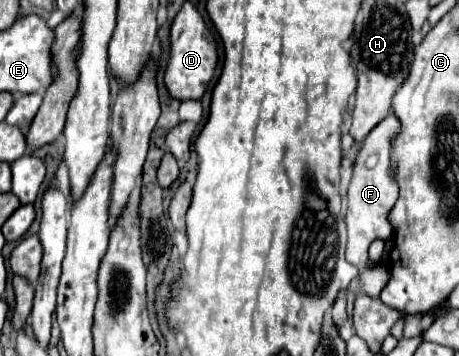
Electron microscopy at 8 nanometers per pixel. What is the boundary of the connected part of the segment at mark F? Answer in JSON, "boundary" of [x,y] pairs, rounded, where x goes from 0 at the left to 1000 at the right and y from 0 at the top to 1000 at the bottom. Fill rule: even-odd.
{"boundary":[[[854,315],[802,376],[802,388],[789,404],[789,427],[771,461],[771,489],[758,528],[758,596],[754,596],[754,635],[758,635],[758,697],[754,697],[754,730],[784,758],[789,815],[793,826],[824,837],[832,809],[841,803],[850,781],[845,744],[828,742],[815,753],[802,753],[802,691],[810,674],[832,669],[845,674],[858,660],[858,646],[841,601],[863,567],[863,500],[854,494],[854,382],[871,371],[871,337],[854,326]]]}

